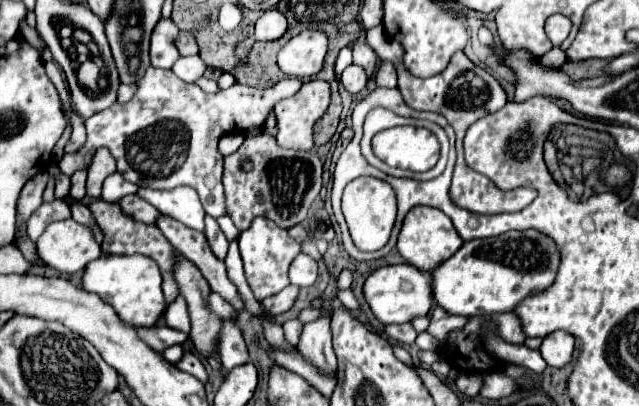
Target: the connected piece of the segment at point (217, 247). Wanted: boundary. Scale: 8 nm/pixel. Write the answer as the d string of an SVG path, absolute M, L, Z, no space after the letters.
M205 216L205 236L207 236L207 240L209 240L209 246L211 246L213 254L215 254L219 260L225 260L229 242L227 242L225 234L221 232L219 224L215 222L215 218L211 218L211 216Z

